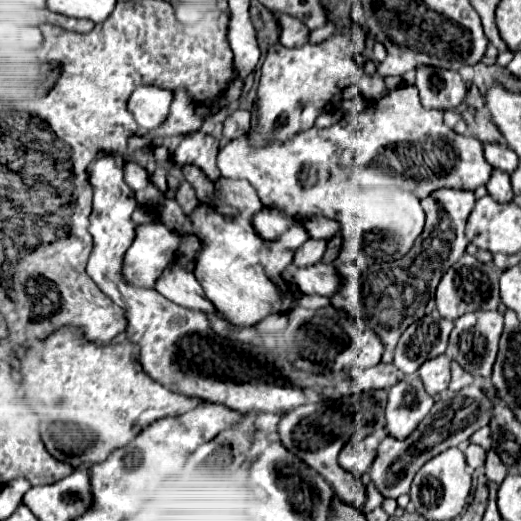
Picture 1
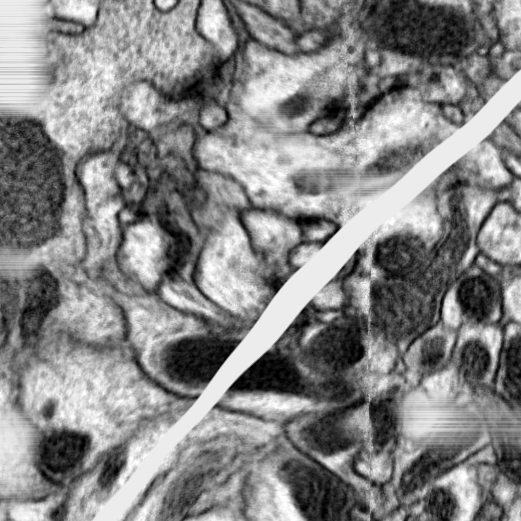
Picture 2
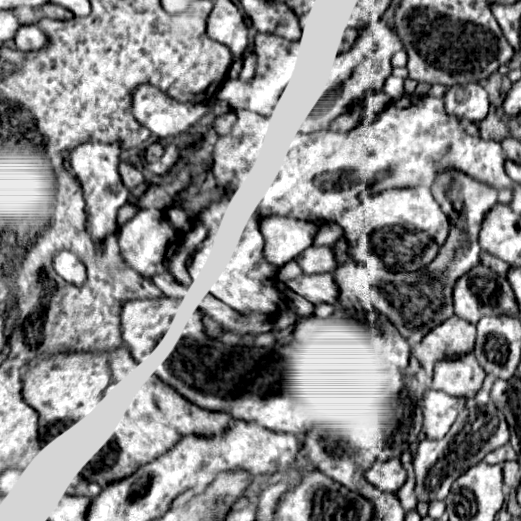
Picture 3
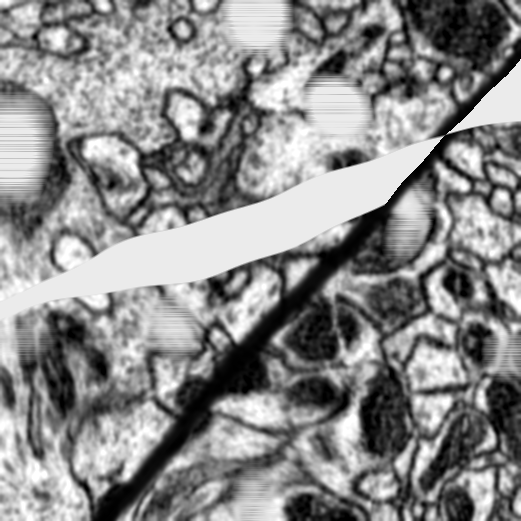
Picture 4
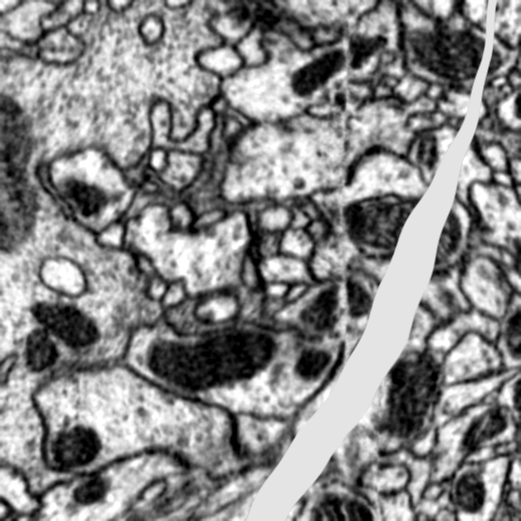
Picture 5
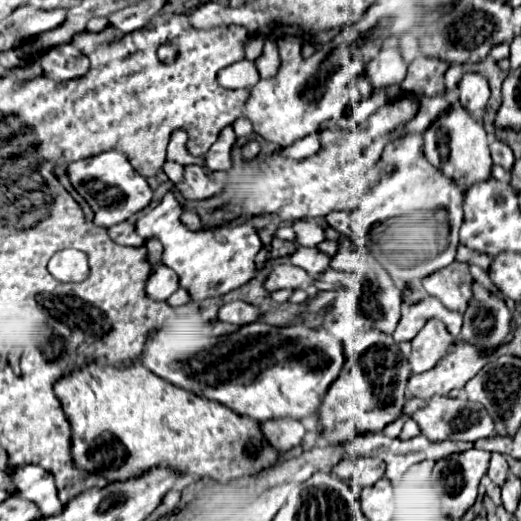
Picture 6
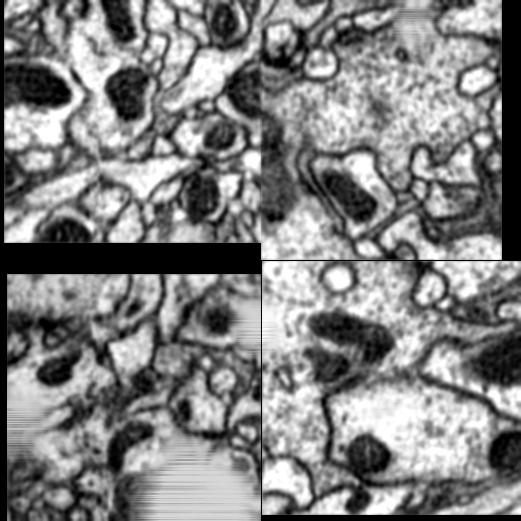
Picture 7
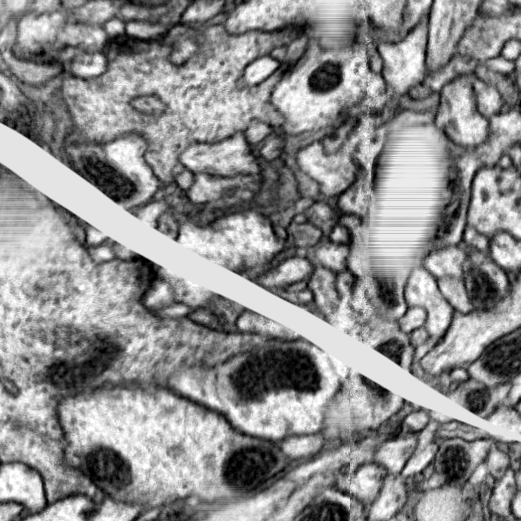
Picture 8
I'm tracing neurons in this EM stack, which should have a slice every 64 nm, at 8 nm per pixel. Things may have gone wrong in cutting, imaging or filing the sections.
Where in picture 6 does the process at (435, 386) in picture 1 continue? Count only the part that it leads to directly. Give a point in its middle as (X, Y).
(435, 344)

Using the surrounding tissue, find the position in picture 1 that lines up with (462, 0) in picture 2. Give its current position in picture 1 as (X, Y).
(470, 9)

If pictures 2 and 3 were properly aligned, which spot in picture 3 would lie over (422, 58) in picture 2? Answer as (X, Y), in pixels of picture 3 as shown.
(443, 69)

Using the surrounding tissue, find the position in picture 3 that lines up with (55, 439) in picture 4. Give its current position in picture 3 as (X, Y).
(17, 371)

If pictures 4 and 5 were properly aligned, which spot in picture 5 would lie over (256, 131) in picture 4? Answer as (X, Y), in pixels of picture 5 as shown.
(235, 130)

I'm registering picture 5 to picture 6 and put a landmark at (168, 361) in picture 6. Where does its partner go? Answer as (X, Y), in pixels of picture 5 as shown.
(156, 365)

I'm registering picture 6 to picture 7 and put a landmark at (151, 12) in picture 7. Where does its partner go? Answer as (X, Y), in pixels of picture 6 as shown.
(406, 294)

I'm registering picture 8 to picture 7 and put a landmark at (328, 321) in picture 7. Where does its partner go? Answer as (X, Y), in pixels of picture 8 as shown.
(42, 325)

